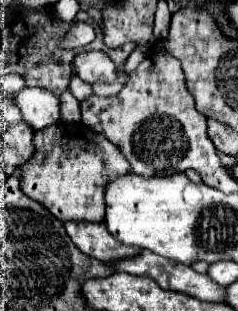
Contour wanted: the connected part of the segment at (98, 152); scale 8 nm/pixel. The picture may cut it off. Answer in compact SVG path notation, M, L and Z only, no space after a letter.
M52 124L46 126L42 130L38 130L34 134L34 154L32 158L28 158L22 166L18 166L20 170L20 190L40 202L50 214L54 214L60 222L102 222L104 218L104 186L108 178L120 176L120 174L128 174L130 166L124 158L124 154L120 154L120 150L102 134L94 134L90 128L82 126L82 124Z

